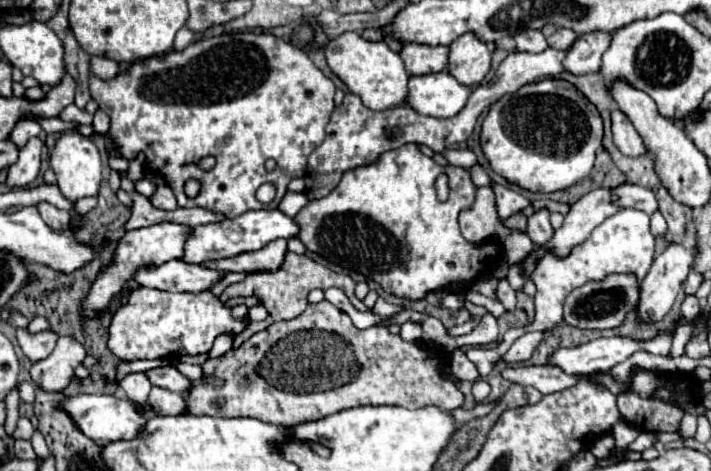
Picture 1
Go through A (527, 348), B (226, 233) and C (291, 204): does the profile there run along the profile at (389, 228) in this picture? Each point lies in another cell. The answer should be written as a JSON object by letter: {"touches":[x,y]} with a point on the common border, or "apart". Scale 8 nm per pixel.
{"A":"apart","B":{"touches":[298,224]},"C":{"touches":[301,208]}}

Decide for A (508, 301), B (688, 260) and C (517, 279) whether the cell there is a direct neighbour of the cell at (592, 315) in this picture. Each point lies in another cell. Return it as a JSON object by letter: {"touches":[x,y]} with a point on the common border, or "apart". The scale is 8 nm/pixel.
{"A":"apart","B":{"touches":[639,295]},"C":"apart"}

